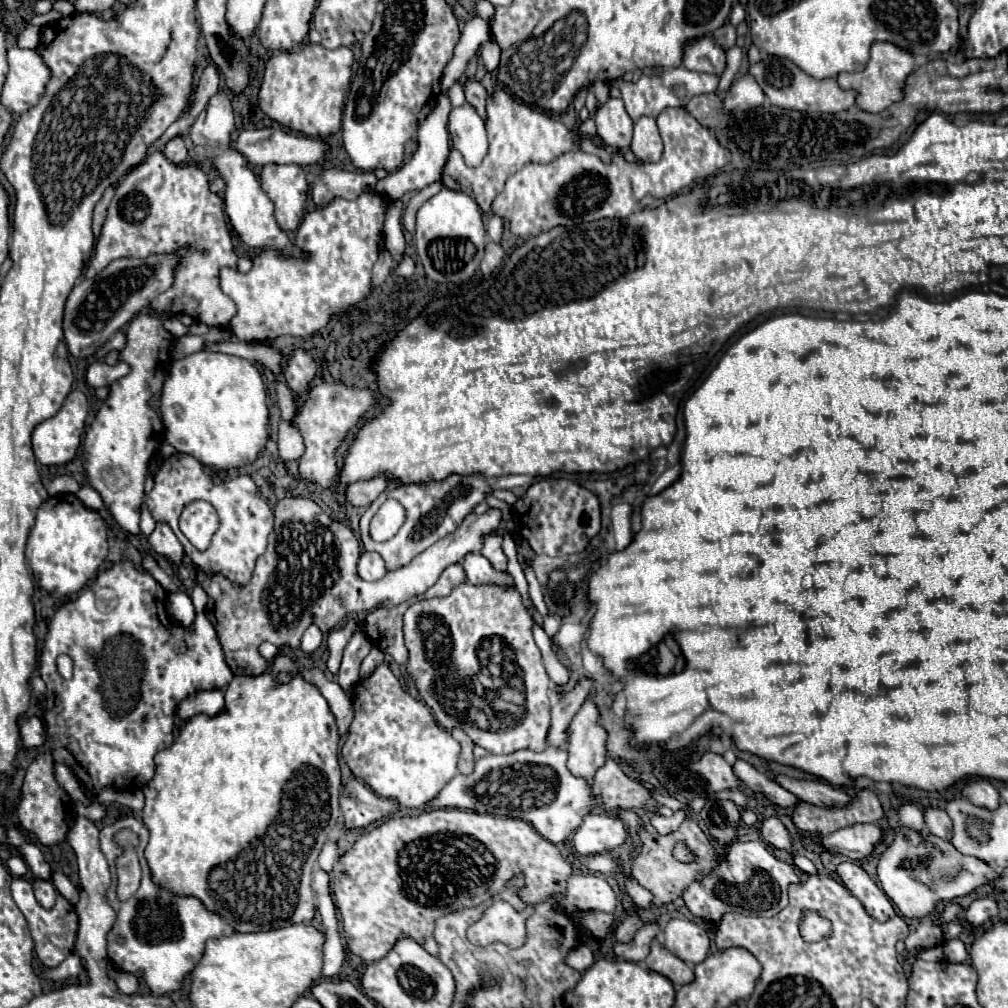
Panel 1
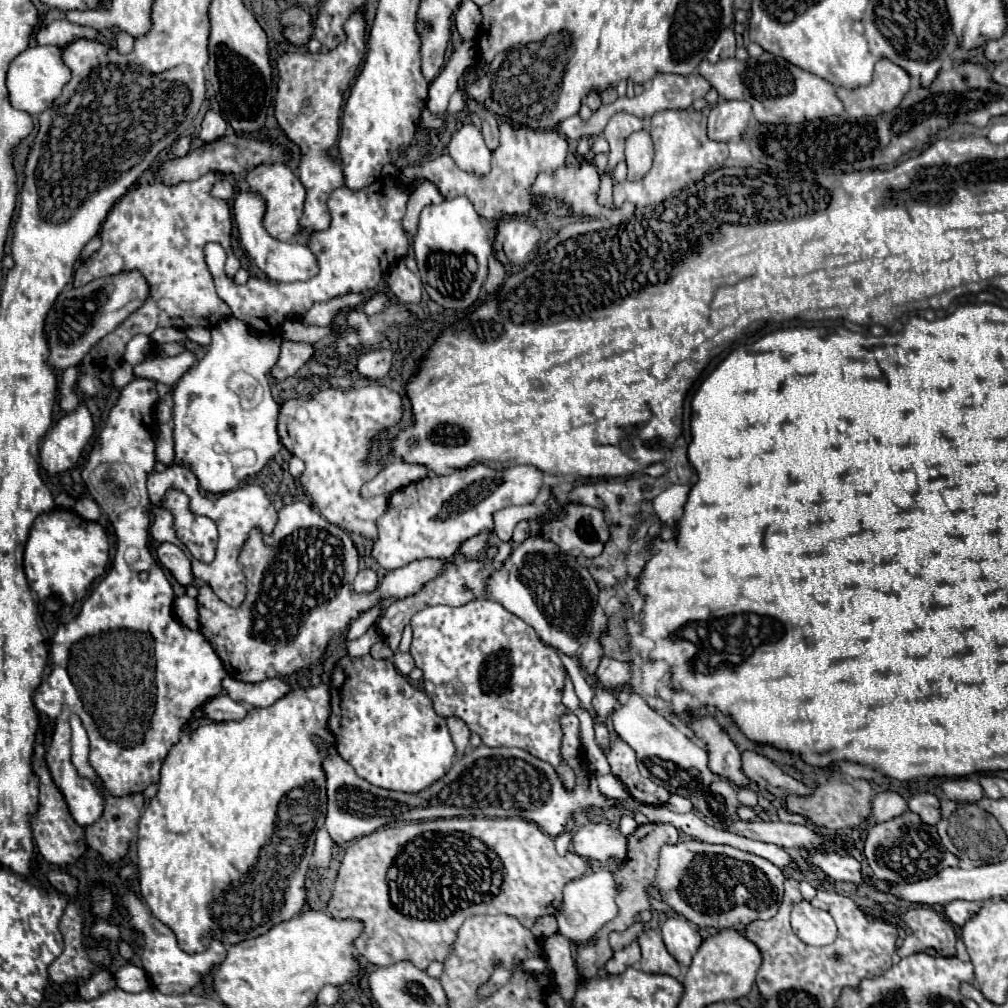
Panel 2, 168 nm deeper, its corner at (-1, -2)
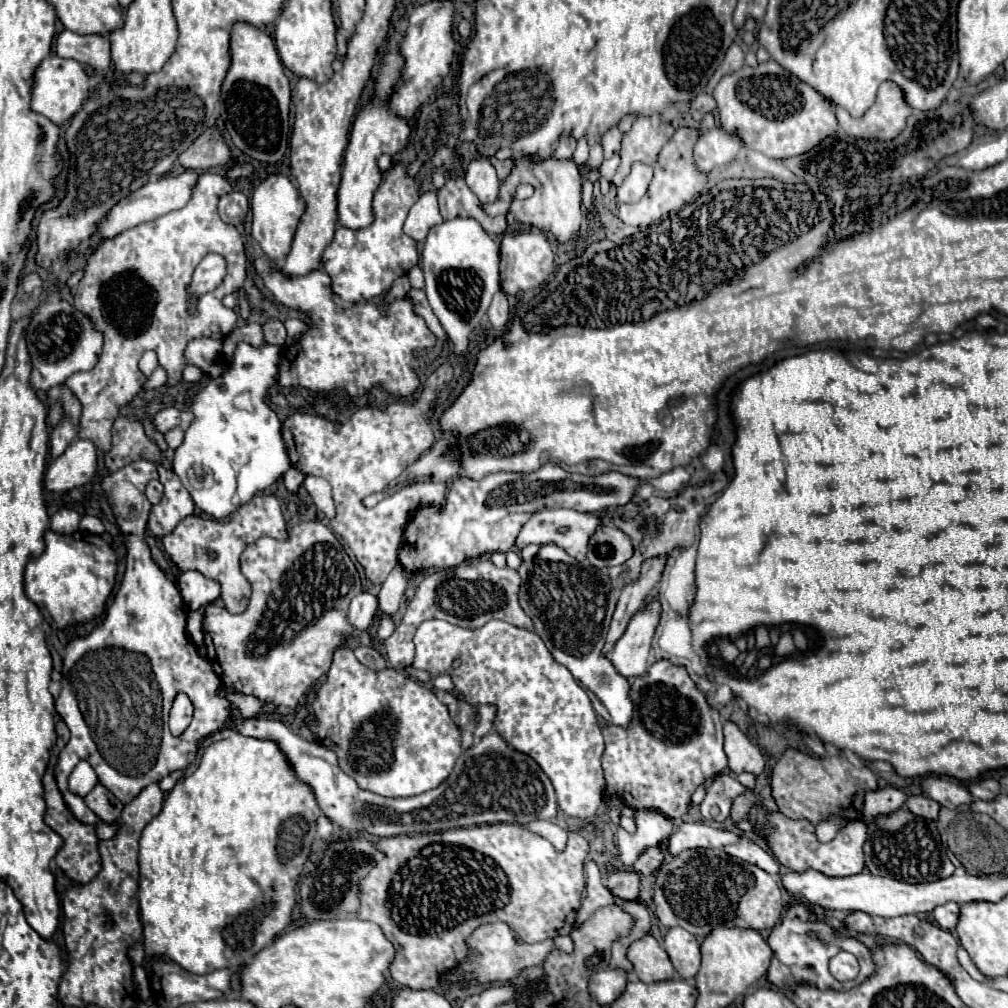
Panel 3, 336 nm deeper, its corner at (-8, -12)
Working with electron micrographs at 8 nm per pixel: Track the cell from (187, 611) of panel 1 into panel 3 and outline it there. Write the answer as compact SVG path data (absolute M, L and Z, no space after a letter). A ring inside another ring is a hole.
M195 610L195 612L189 612L187 616L187 632L191 636L191 640L197 644L197 646L203 646L203 628L201 628L201 612Z

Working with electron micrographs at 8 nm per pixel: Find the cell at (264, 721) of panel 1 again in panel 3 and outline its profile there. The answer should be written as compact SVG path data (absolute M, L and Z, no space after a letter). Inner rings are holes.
M226 728L227 738L219 738L211 742L197 766L197 770L189 776L183 776L175 790L171 790L163 802L159 816L155 816L143 830L139 842L139 866L141 866L141 880L139 880L139 908L143 918L143 934L145 934L145 954L147 956L165 956L183 966L193 974L209 974L213 968L225 968L231 964L245 964L245 958L251 958L261 948L269 946L273 938L283 932L293 922L293 908L297 904L297 888L303 864L311 856L311 844L317 836L317 818L323 814L315 794L309 784L297 778L293 772L291 762L283 754L277 742L273 740L259 740L259 738L241 736L236 729Z

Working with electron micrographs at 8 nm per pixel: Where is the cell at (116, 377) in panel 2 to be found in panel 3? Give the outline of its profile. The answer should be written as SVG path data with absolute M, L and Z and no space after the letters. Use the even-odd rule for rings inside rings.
M158 366L153 372L153 374L147 379L143 388L144 390L155 389L164 385L166 381L167 381L166 371L161 366Z

